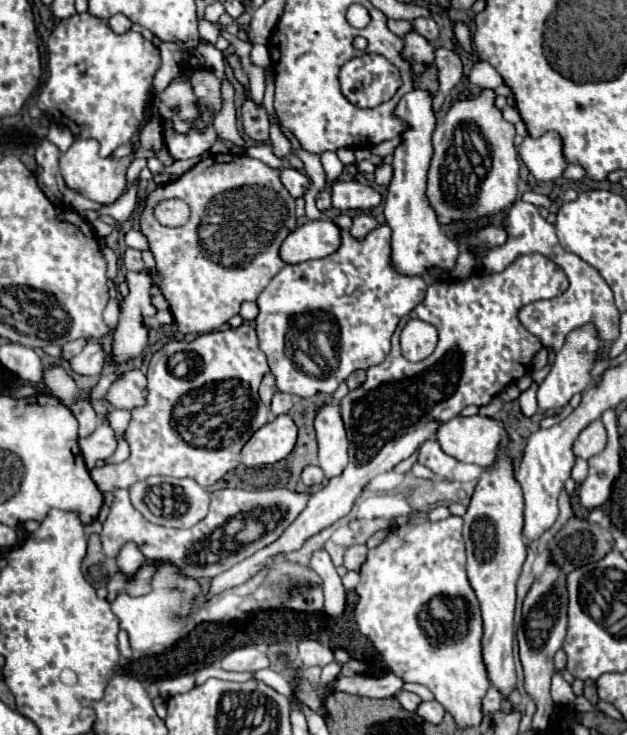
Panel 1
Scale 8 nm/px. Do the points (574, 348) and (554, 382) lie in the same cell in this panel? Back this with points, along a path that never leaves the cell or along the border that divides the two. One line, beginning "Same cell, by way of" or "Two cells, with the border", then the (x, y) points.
Same cell, by way of (553, 376)

